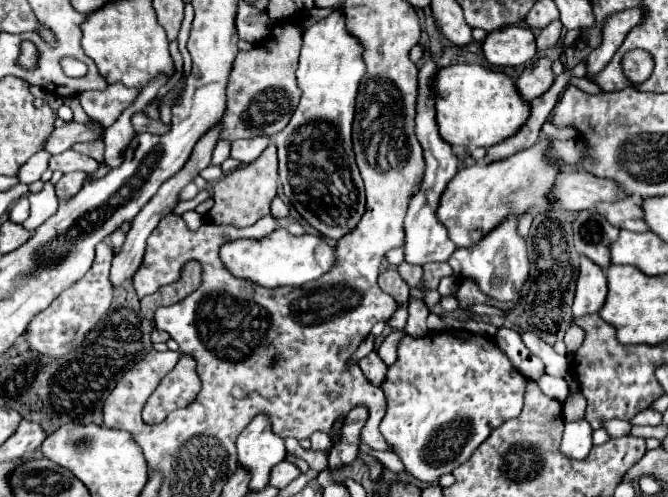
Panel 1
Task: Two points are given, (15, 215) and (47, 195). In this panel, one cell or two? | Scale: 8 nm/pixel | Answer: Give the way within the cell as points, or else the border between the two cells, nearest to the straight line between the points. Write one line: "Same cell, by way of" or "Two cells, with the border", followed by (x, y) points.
Two cells, with the border (22, 224), (29, 218), (30, 215), (29, 200), (27, 195)

